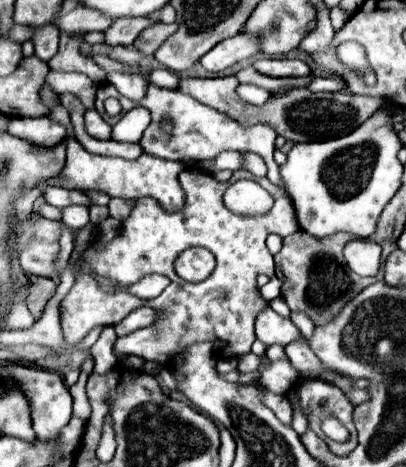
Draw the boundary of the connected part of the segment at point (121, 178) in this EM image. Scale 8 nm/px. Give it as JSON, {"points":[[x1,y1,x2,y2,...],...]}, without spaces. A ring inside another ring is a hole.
{"points":[[66,135,66,162,64,170,60,172,60,176,54,176,48,180,48,184,56,184,56,186,64,186,68,190,102,190,112,198,144,198,144,196,152,196,156,198,166,210,178,210,184,204,184,192,178,184,178,174,186,168,182,162,172,162,172,160,164,160,158,156,150,156,150,154,142,154,136,160,124,160,124,158,112,158,112,156,98,156,98,154,90,154,88,150,84,150,84,146,75,138],[146,180,150,180,154,184,154,190,148,190]]}

